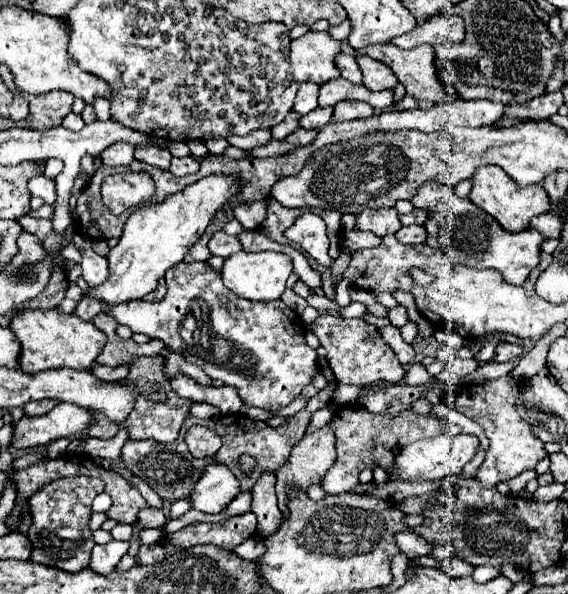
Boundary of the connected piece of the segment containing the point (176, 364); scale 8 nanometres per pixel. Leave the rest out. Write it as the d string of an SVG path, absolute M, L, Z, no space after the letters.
M168 352L168 354L166 354L166 374L172 378L172 376L176 376L178 372L184 372L184 374L192 376L192 378L198 380L198 384L202 384L202 386L212 386L212 378L206 376L204 372L200 372L200 368L188 364L188 362L184 360L184 356L180 356L178 352Z

